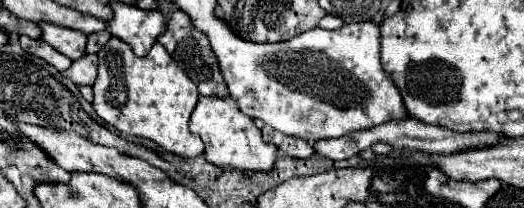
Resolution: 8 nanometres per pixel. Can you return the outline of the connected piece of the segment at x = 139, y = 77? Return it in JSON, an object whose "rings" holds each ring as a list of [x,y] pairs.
{"rings":[[[113,36],[97,56],[99,76],[93,84],[93,108],[103,122],[121,134],[153,140],[163,150],[181,158],[203,154],[203,142],[189,132],[189,118],[199,102],[199,92],[159,42],[153,44],[147,56],[139,58],[127,42]]]}

